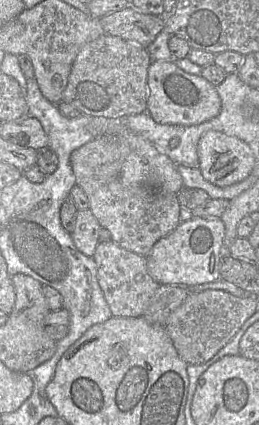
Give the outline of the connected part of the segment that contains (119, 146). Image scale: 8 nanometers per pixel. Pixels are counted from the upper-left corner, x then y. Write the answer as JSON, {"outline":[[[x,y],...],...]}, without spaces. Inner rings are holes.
{"outline":[[[102,135],[74,150],[70,155],[70,163],[76,184],[88,197],[89,209],[101,227],[110,232],[112,241],[126,250],[147,256],[161,238],[170,234],[181,223],[180,204],[177,194],[160,192],[146,184],[125,185],[121,180],[121,168],[128,154],[129,145],[126,137]]]}

